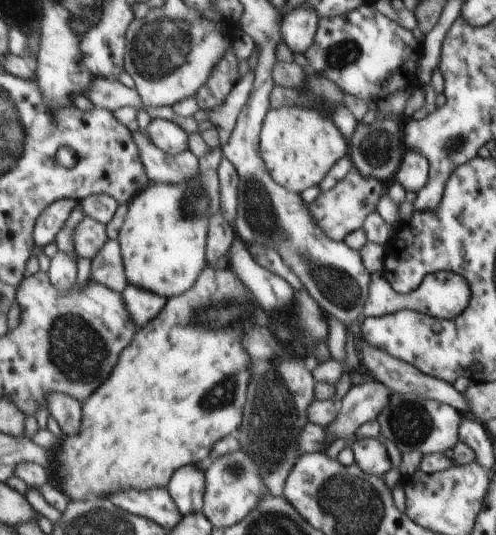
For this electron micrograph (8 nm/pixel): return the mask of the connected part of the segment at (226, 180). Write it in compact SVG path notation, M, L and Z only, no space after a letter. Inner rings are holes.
M222 157L221 163L218 165L218 192L219 201L221 202L220 211L225 221L231 223L234 221L236 216L236 205L237 205L237 186L239 178L237 172L231 162L226 158Z

